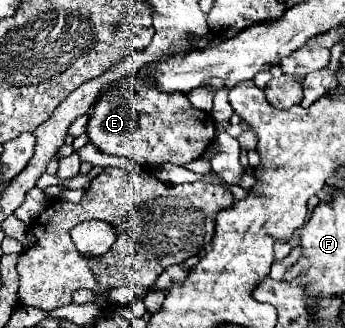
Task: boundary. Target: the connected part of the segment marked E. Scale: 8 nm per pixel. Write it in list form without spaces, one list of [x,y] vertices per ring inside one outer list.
[[[125,78],[109,88],[93,106],[87,136],[101,152],[125,156],[139,164],[187,164],[201,158],[215,140],[213,116],[193,108],[185,94],[161,94],[147,80],[135,92],[131,90],[133,86]]]

